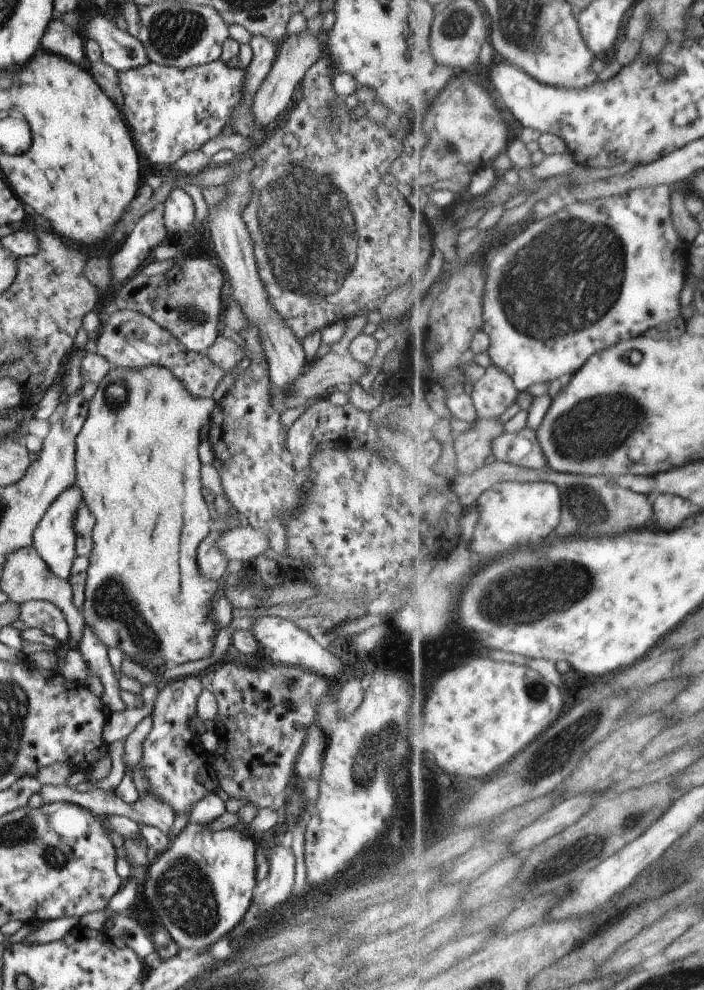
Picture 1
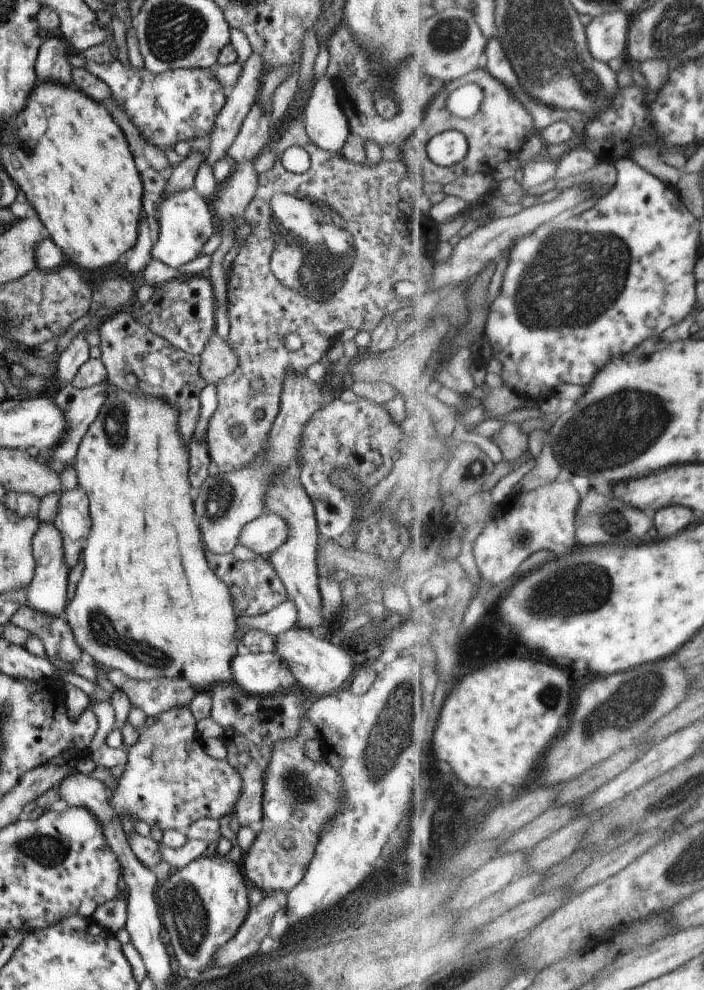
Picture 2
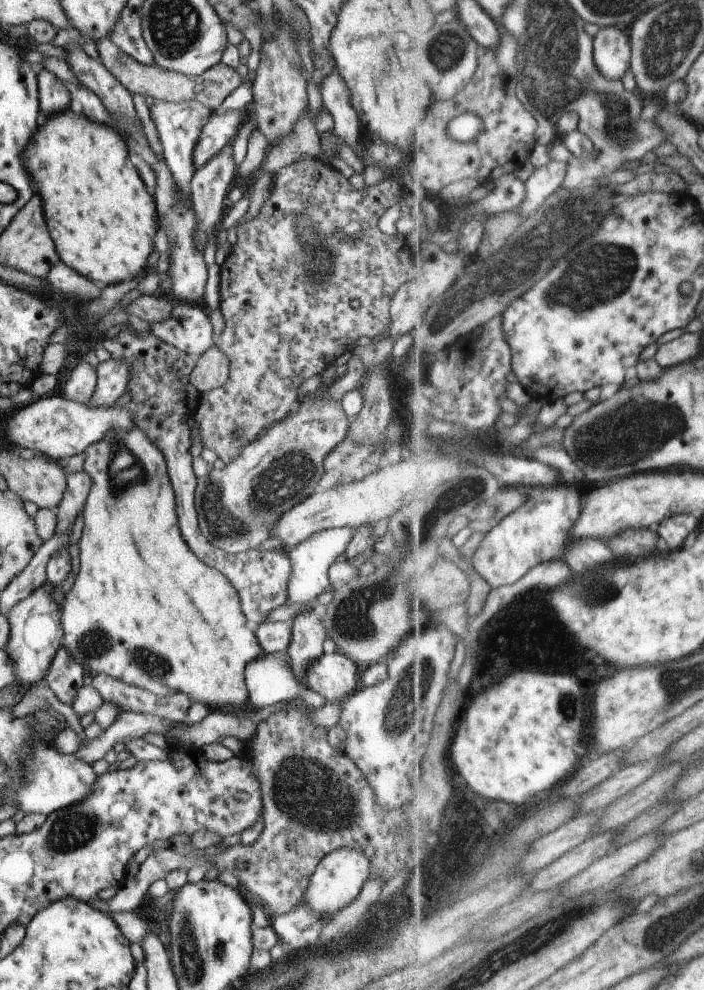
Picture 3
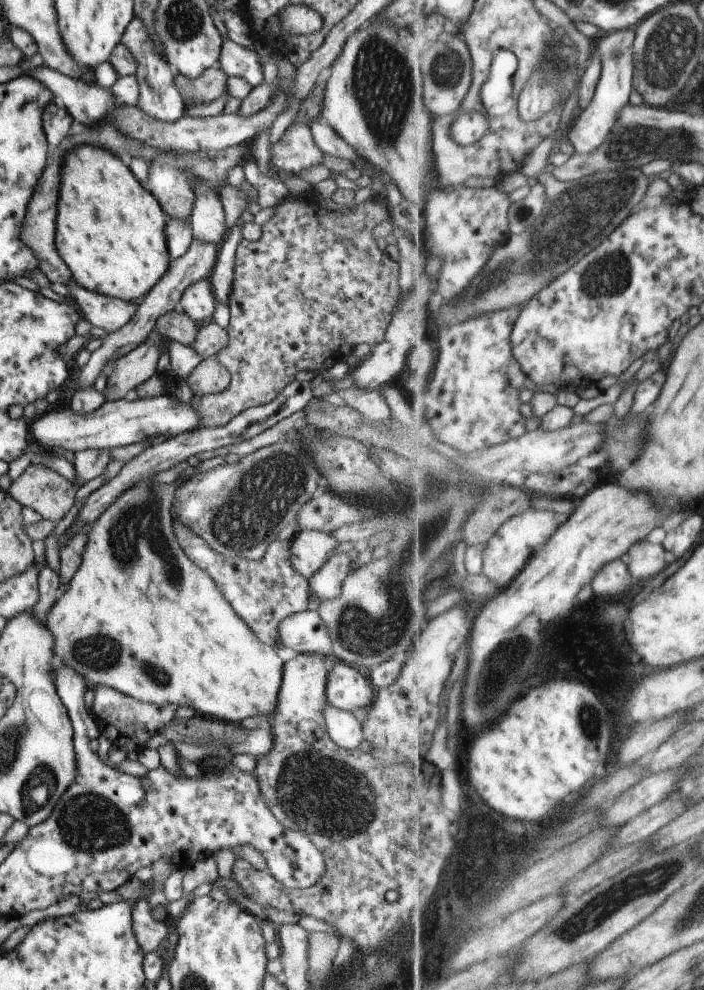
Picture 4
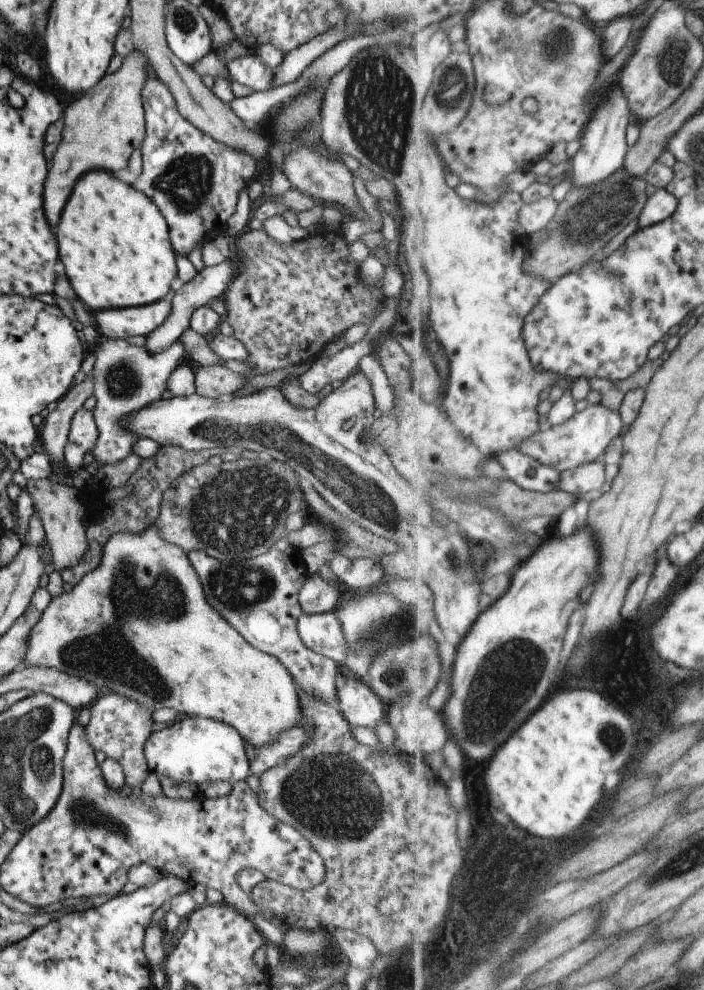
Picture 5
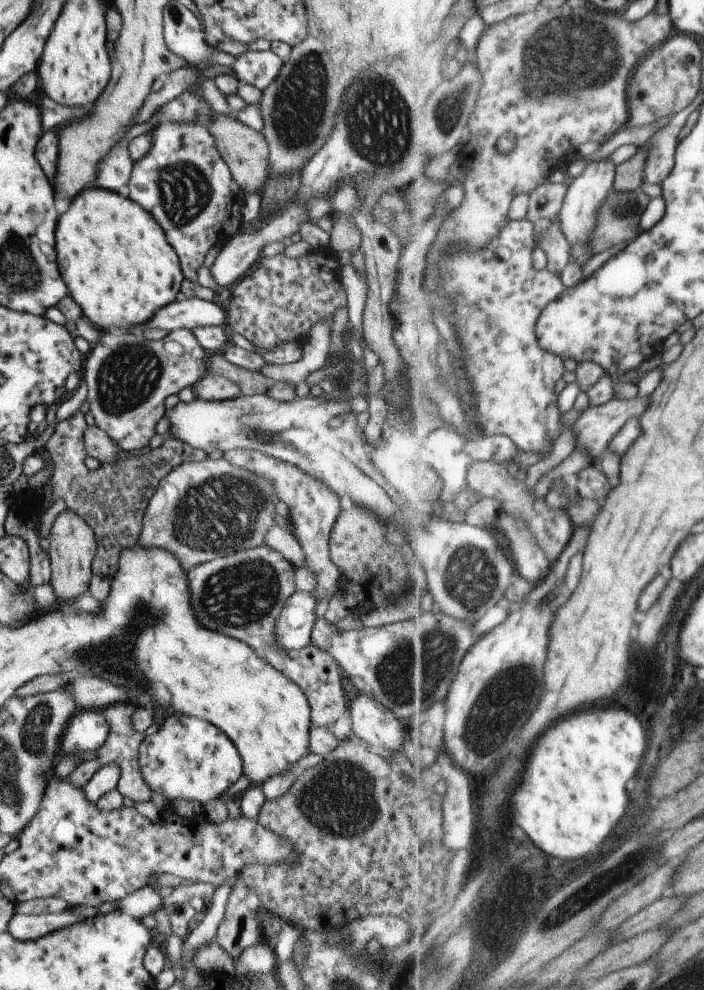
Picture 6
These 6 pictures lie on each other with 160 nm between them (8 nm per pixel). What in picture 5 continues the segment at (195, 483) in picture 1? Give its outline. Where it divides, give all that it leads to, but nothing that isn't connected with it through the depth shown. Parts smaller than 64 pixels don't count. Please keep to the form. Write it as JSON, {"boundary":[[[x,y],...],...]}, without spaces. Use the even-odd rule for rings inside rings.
{"boundary":[[[155,522],[146,526],[140,533],[130,533],[129,531],[111,533],[101,547],[98,565],[93,570],[86,572],[79,579],[79,582],[70,588],[69,592],[62,592],[49,601],[47,608],[42,612],[39,620],[29,633],[23,662],[20,666],[45,667],[67,673],[69,676],[88,682],[99,693],[104,691],[120,694],[151,712],[159,710],[159,708],[173,708],[173,710],[177,710],[180,717],[213,719],[232,726],[244,742],[249,742],[253,748],[268,745],[282,730],[299,724],[300,708],[297,686],[295,686],[294,680],[287,669],[273,655],[261,652],[245,642],[245,639],[235,630],[235,627],[231,626],[205,602],[203,592],[197,573],[193,570],[186,552],[177,545],[161,538]]]}

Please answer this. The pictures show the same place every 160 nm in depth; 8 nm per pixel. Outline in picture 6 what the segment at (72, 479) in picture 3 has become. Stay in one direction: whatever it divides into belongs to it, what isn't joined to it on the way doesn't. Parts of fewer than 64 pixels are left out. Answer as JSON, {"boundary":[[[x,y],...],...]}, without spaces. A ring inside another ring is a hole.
{"boundary":[[[179,328],[171,330],[167,336],[163,336],[161,340],[147,340],[143,337],[140,332],[129,332],[124,331],[110,331],[107,334],[103,334],[95,345],[91,346],[91,352],[89,356],[82,362],[82,369],[80,371],[80,377],[86,384],[86,396],[85,401],[88,404],[89,411],[93,416],[95,425],[109,436],[109,440],[119,448],[119,451],[131,452],[131,450],[139,450],[143,446],[149,443],[149,439],[156,434],[155,425],[164,416],[164,400],[166,397],[172,394],[177,394],[181,388],[192,387],[197,380],[201,380],[207,371],[207,353],[201,349],[201,346],[195,340],[195,336],[191,333],[191,329]]]}

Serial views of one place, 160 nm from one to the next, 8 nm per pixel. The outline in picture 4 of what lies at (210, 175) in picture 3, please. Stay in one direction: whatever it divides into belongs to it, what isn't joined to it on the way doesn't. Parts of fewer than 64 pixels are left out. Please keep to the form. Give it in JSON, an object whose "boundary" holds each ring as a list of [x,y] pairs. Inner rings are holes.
{"boundary":[[[192,238],[187,250],[181,256],[178,256],[176,259],[170,259],[165,272],[141,298],[131,318],[128,318],[128,321],[123,326],[120,326],[117,330],[101,338],[102,344],[99,348],[91,352],[87,363],[80,368],[79,376],[77,376],[77,381],[75,381],[76,385],[74,390],[76,391],[81,387],[93,385],[93,381],[101,372],[102,366],[114,356],[113,352],[115,352],[117,348],[121,348],[123,344],[138,345],[142,343],[154,328],[158,316],[165,314],[171,309],[177,309],[182,292],[191,283],[210,276],[210,270],[215,264],[218,249],[219,247],[215,243],[198,241]]]}

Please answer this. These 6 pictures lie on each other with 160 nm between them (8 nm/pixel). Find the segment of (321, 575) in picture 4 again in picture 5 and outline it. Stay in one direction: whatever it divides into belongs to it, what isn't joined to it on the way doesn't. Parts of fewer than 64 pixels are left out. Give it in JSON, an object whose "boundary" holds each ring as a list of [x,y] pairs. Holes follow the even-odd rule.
{"boundary":[[[312,573],[298,590],[298,602],[303,613],[329,613],[337,607],[343,594],[340,586],[328,584],[317,573]]]}

